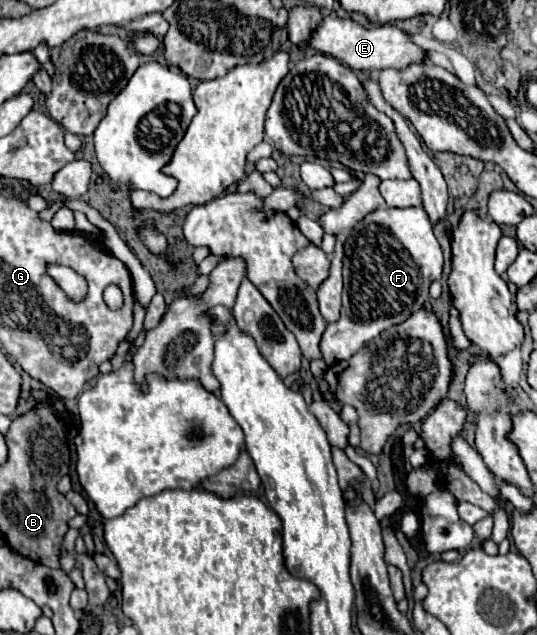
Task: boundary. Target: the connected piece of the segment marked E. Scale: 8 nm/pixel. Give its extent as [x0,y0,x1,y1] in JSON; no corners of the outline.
[307,16,425,72]

